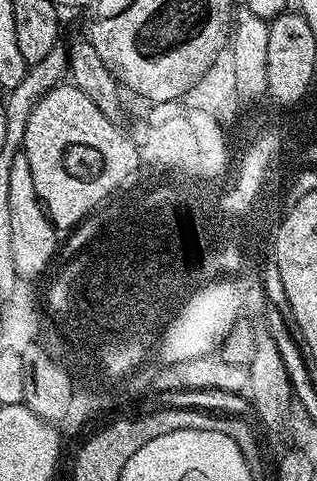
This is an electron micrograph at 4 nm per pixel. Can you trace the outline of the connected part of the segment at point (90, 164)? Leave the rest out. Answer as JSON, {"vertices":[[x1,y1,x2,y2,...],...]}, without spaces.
{"vertices":[[61,83,48,91,35,105,27,121,24,131,21,152,28,159,28,167,32,169,32,183,36,187,36,195,46,210,50,224,55,230,70,231,85,219,86,208,102,197,115,182,124,176,135,175,139,168,139,156,131,150,131,138,118,130,115,122,106,118,102,111,88,99,87,95,73,83]]}

